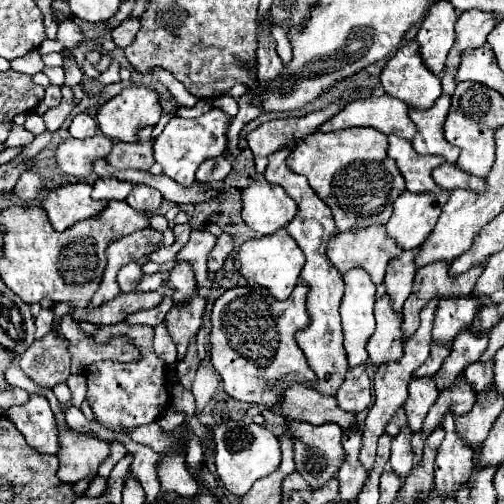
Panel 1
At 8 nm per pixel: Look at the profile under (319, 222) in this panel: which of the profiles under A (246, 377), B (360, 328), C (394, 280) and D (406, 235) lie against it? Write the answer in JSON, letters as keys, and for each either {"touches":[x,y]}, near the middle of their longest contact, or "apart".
{"A":{"touches":[301,329]},"B":{"touches":[341,323]},"C":"apart","D":"apart"}

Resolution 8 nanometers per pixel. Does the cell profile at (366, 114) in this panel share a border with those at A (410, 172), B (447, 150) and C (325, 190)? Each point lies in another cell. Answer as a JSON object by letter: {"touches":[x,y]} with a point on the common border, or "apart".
{"A":{"touches":[398,136]},"B":{"touches":[411,122]},"C":{"touches":[355,127]}}

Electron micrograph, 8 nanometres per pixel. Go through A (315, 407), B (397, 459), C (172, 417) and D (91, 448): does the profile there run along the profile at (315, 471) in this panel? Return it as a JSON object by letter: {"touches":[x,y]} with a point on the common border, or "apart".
{"A":{"touches":[312,422]},"B":"apart","C":"apart","D":"apart"}

